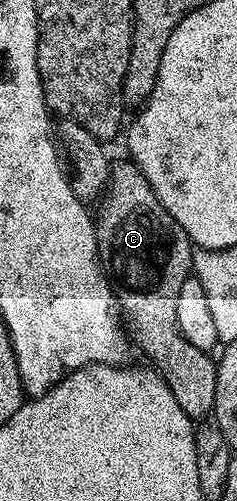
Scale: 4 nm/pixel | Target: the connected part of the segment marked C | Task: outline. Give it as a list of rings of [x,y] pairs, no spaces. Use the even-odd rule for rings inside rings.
[[[132,161],[114,162],[109,172],[109,186],[99,200],[95,211],[95,226],[97,229],[97,256],[101,258],[101,266],[117,297],[117,306],[123,316],[123,326],[128,334],[130,344],[137,347],[150,359],[152,370],[156,371],[166,385],[175,393],[175,401],[179,401],[179,409],[187,413],[190,419],[200,419],[212,416],[215,405],[215,381],[217,380],[217,365],[214,356],[208,351],[195,349],[179,333],[179,320],[175,317],[175,308],[179,302],[179,289],[183,289],[183,281],[191,278],[193,271],[194,246],[189,242],[187,233],[163,209],[159,197],[151,189],[151,185],[143,173]]]

